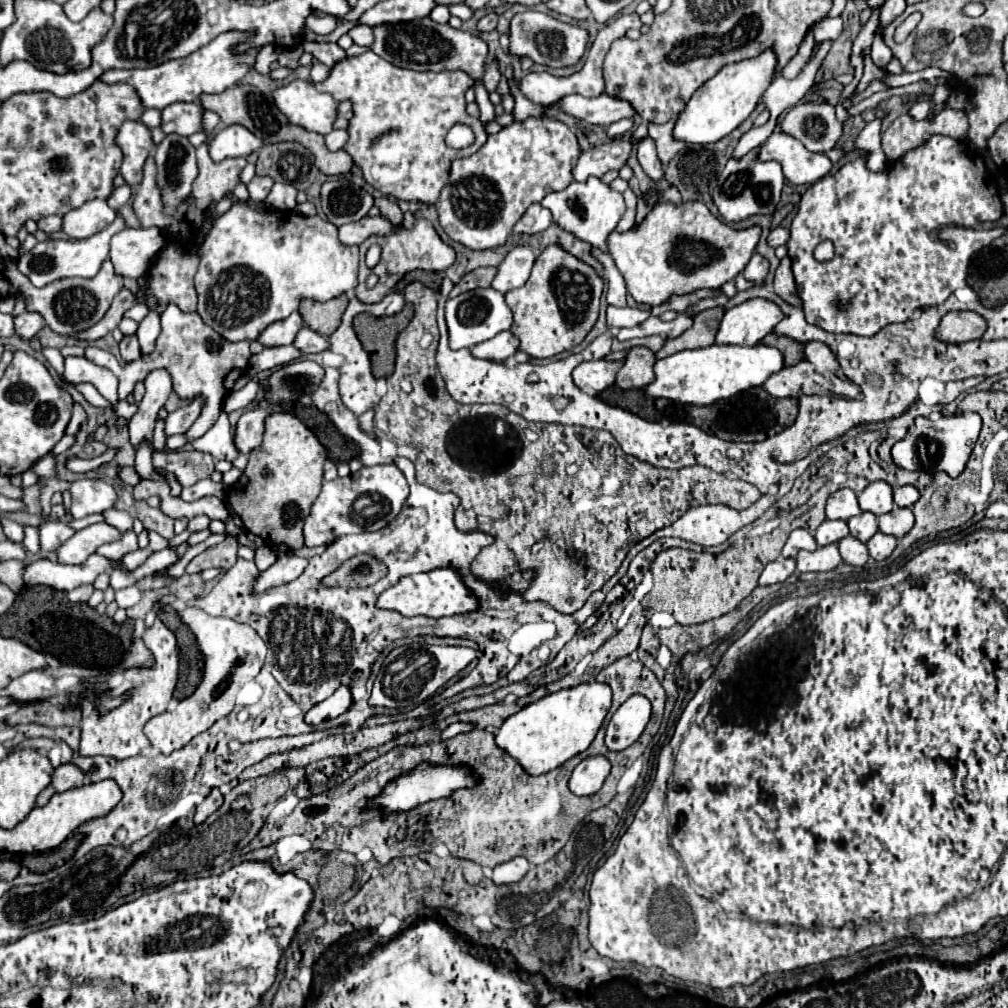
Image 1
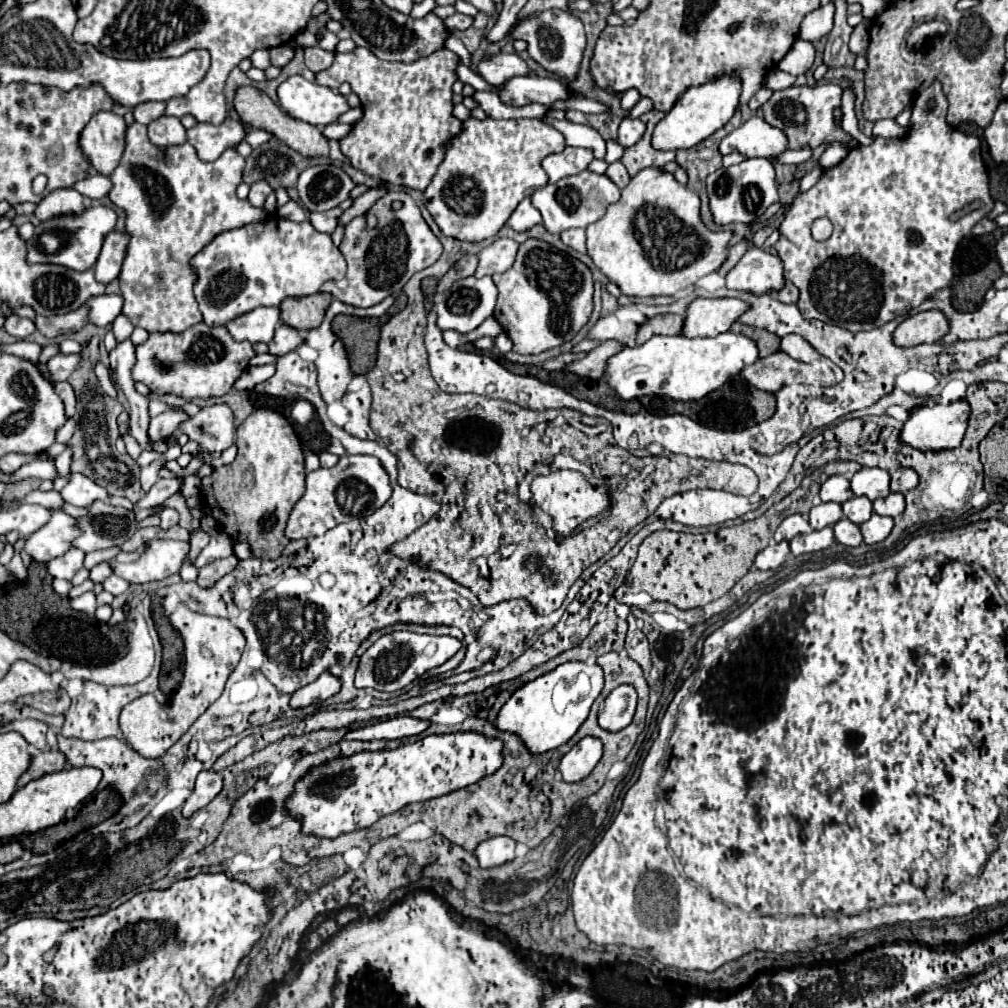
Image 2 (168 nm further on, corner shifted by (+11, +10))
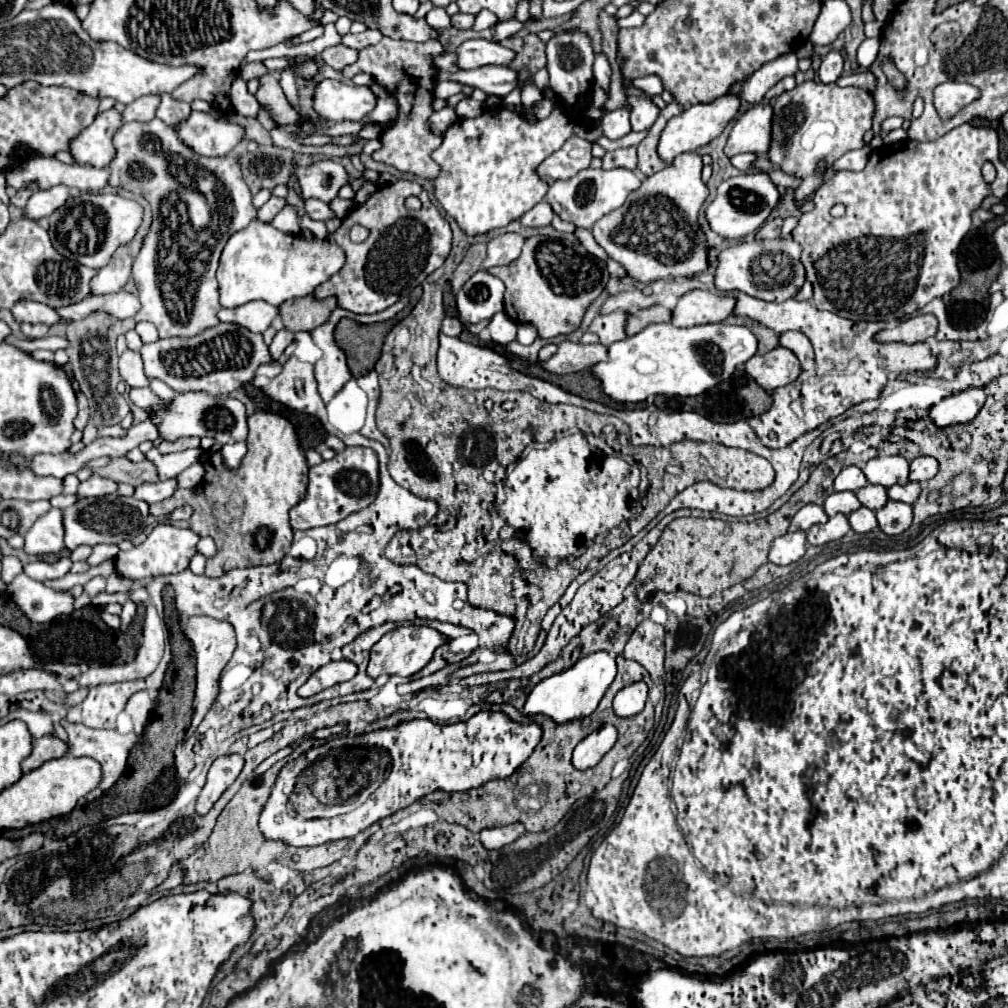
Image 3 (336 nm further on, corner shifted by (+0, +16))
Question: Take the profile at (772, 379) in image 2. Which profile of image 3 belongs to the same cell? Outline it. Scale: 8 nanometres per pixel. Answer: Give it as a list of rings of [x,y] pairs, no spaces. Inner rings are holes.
[[[774,348],[766,354],[756,354],[746,362],[746,372],[768,392],[774,388],[786,386],[798,378],[802,372],[802,366],[794,352],[788,348]]]

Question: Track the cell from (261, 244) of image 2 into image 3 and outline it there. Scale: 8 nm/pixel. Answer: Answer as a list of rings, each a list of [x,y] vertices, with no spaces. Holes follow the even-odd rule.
[[[252,220],[244,230],[230,236],[226,242],[220,266],[216,272],[218,294],[222,308],[236,308],[252,300],[264,300],[280,306],[282,302],[298,296],[308,296],[330,280],[334,272],[340,272],[346,264],[346,256],[338,244],[330,238],[306,240],[300,234],[284,234],[272,224]]]

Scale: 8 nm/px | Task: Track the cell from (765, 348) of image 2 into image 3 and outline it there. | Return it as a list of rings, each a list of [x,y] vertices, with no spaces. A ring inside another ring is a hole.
[[[730,316],[726,320],[726,324],[744,324],[752,330],[752,334],[758,338],[758,354],[766,354],[770,350],[774,350],[778,346],[778,340],[780,340],[780,334],[750,320],[750,318],[742,318],[742,316]]]

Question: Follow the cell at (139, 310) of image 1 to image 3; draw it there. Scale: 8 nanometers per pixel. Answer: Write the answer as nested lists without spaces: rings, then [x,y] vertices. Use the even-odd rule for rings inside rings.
[[[120,290],[114,294],[106,294],[106,296],[88,296],[86,300],[58,308],[56,312],[64,320],[82,320],[94,312],[106,312],[112,318],[124,320],[124,318],[134,316],[138,312],[138,308],[140,308],[138,296],[134,296],[126,290]]]

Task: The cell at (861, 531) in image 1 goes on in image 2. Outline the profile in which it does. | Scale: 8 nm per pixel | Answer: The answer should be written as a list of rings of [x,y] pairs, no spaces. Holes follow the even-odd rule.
[[[855,496],[855,498],[847,500],[847,502],[843,502],[841,506],[843,506],[845,516],[847,516],[851,522],[855,522],[855,524],[863,524],[863,522],[869,520],[871,514],[873,514],[871,500],[869,500],[869,498],[863,498],[863,496]]]

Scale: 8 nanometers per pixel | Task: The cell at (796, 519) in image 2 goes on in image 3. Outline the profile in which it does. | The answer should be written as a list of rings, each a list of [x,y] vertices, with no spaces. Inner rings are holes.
[[[806,504],[804,508],[800,508],[796,512],[796,516],[792,518],[792,524],[790,524],[790,532],[796,532],[796,530],[808,530],[810,526],[814,524],[826,524],[828,516],[824,512],[822,506],[818,504]]]

